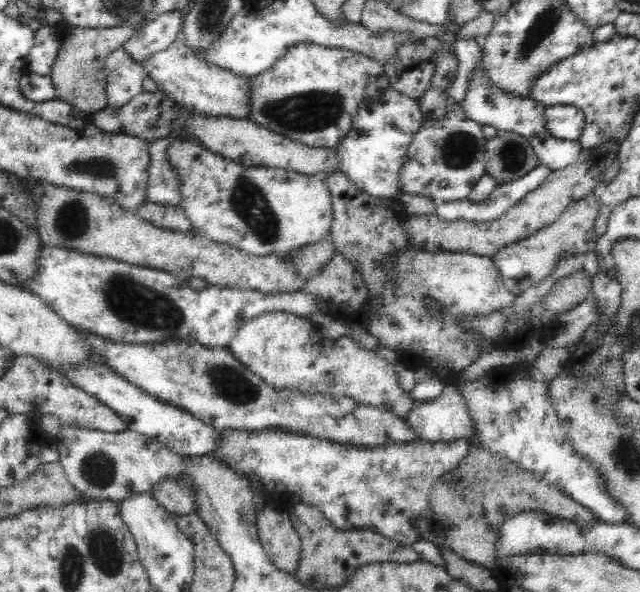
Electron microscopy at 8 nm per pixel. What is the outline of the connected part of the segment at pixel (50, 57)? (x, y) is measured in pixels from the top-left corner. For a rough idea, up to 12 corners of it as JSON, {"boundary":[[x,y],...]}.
{"boundary":[[50,25],[34,34],[30,72],[51,77],[60,40]]}

